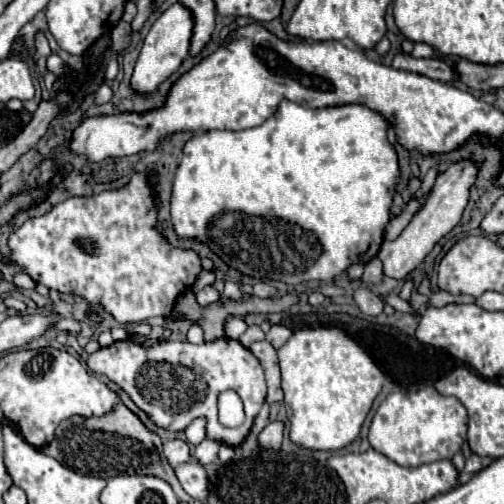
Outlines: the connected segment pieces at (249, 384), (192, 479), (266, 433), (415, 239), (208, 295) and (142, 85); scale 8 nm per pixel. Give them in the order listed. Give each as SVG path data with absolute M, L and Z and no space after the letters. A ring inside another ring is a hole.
M229 337L201 345L167 339L151 347L125 339L91 353L87 357L87 365L97 375L105 375L125 389L135 405L143 409L155 421L155 425L167 427L171 431L183 431L195 417L203 415L207 417L207 437L233 447L247 437L267 395L265 375L259 359L237 339ZM225 389L235 389L245 407L245 423L237 429L227 429L217 419L217 395Z
M189 461L185 465L179 465L175 469L175 475L177 475L179 483L183 485L183 489L191 497L205 501L205 497L207 497L207 473L205 473L201 463Z
M271 421L261 433L259 433L259 443L265 449L279 449L283 441L283 421Z
M461 159L437 177L437 181L431 189L431 195L425 201L423 209L413 217L413 221L403 229L403 233L397 239L385 241L381 245L379 259L383 261L385 275L395 277L395 279L405 279L431 253L435 243L441 237L445 237L461 221L461 213L469 203L469 193L471 193L471 187L475 185L477 173L479 173L479 163L477 161Z
M205 287L205 289L201 289L199 293L197 293L197 303L201 305L201 307L209 307L211 303L217 303L219 301L219 293L217 293L217 289L215 287Z
M177 1L167 11L163 11L159 15L159 19L153 23L153 27L149 29L149 33L143 41L143 49L137 59L133 77L131 77L133 89L137 89L141 93L153 91L161 81L165 81L171 73L175 73L179 69L181 61L189 55L191 37L193 37L193 13L189 13L189 9L185 9L185 5L181 5Z

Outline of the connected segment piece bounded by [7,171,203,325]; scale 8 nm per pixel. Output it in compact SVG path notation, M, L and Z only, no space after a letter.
M157 171L135 173L119 189L101 191L93 197L71 197L47 215L25 221L9 237L13 253L7 261L17 261L25 273L49 289L83 297L91 307L101 307L121 325L169 315L177 297L193 287L203 267L193 249L177 249L157 231L157 187L151 183L151 177L157 177Z

